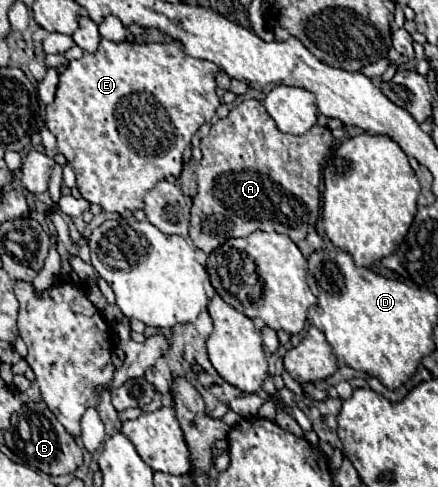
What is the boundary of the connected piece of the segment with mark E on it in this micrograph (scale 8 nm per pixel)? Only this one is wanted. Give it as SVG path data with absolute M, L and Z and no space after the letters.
M102 37L100 47L98 47L96 53L84 53L80 59L70 61L66 71L60 75L60 85L58 85L58 91L56 91L56 99L46 109L46 127L56 135L58 149L68 159L68 163L74 167L76 185L78 185L78 191L82 193L82 197L86 201L90 201L90 203L98 203L102 207L102 211L114 211L114 213L124 215L126 211L142 209L146 193L150 189L154 189L154 185L158 181L166 179L168 175L180 177L180 173L184 169L184 161L182 161L184 149L190 145L190 139L194 137L194 133L206 121L210 121L214 117L214 113L216 113L216 109L220 105L220 99L216 95L216 75L220 71L222 69L218 69L218 65L214 65L210 61L202 61L202 59L194 59L194 57L186 55L178 41L172 41L172 43L132 43L132 41L114 43L114 41L106 39L106 37Z

